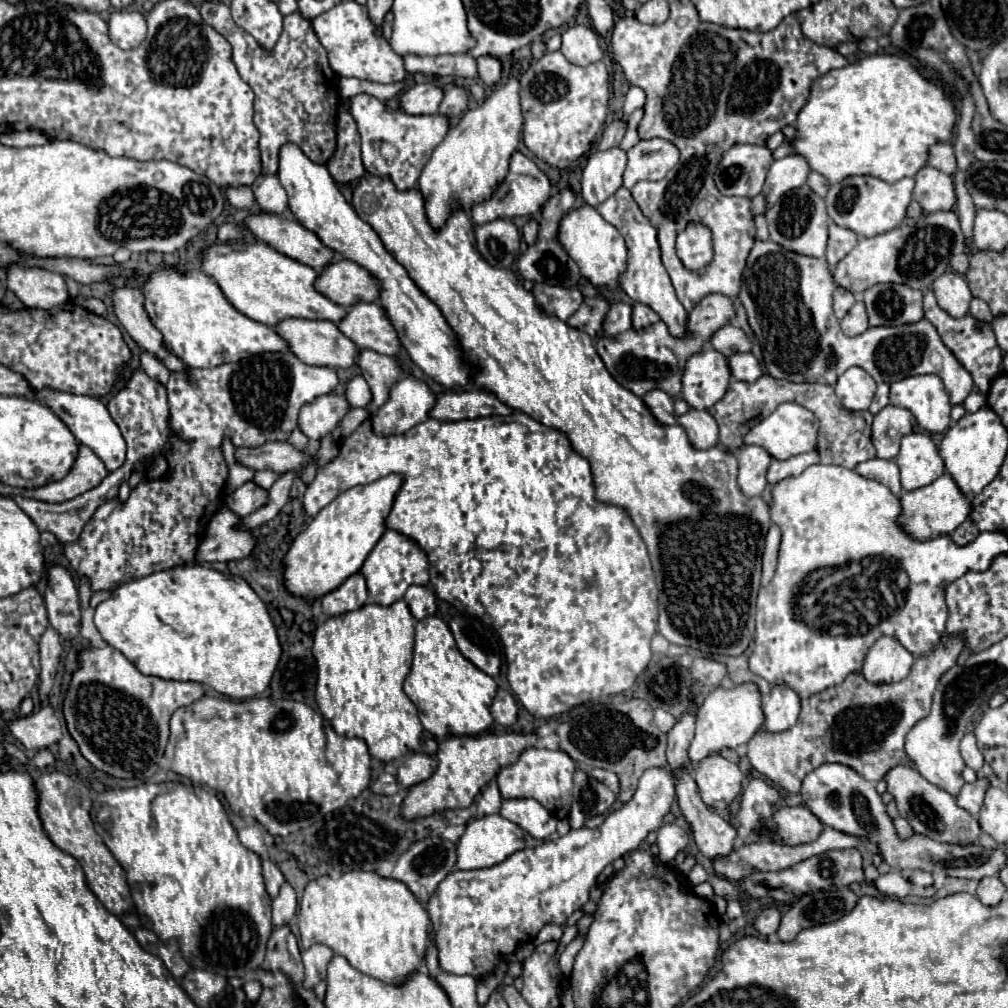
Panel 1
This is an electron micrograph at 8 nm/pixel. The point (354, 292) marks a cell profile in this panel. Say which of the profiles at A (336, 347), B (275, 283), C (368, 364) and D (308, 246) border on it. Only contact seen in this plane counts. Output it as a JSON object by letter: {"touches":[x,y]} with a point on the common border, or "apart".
{"A":"apart","B":{"touches":[326,295]},"C":"apart","D":{"touches":[327,265]}}

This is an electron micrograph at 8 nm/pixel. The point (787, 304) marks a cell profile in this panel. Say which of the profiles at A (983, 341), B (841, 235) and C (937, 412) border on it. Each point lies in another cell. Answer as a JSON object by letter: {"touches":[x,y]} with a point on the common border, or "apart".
{"A":{"touches":[951,352]},"B":{"touches":[827,264]},"C":{"touches":[928,373]}}

